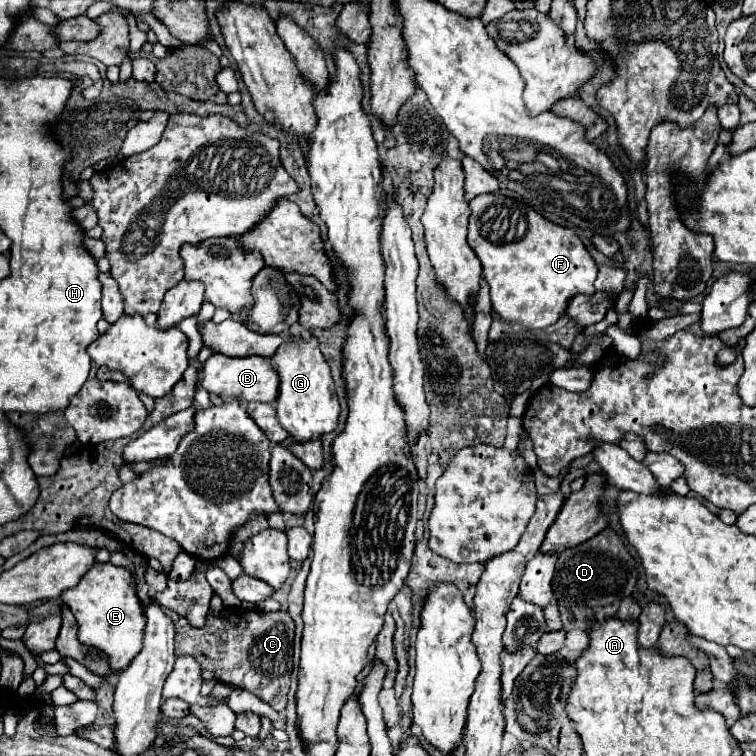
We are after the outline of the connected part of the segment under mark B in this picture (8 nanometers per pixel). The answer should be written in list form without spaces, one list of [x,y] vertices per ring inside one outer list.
[[[213,354],[205,364],[203,364],[203,378],[201,386],[215,396],[221,396],[223,400],[237,398],[239,402],[273,402],[277,398],[279,390],[279,378],[273,366],[269,364],[267,358],[261,356],[249,356],[249,358],[229,358],[221,354]]]

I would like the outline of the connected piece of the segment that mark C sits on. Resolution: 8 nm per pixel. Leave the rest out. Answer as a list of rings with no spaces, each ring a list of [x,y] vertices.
[[[223,608],[221,612],[209,612],[205,626],[189,626],[187,618],[167,610],[167,616],[175,622],[175,654],[193,656],[201,670],[213,672],[215,680],[245,688],[251,694],[269,702],[277,712],[285,712],[287,692],[293,672],[293,632],[295,624],[285,610],[261,612]]]

